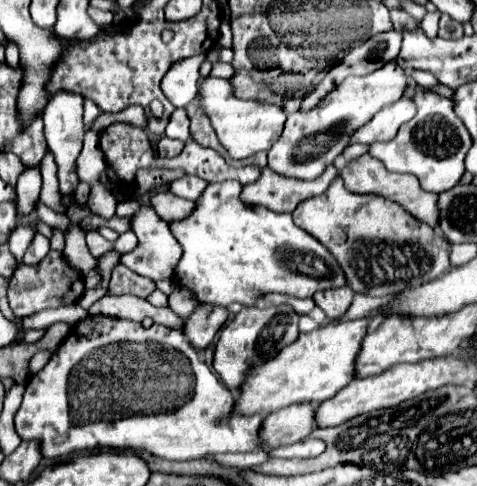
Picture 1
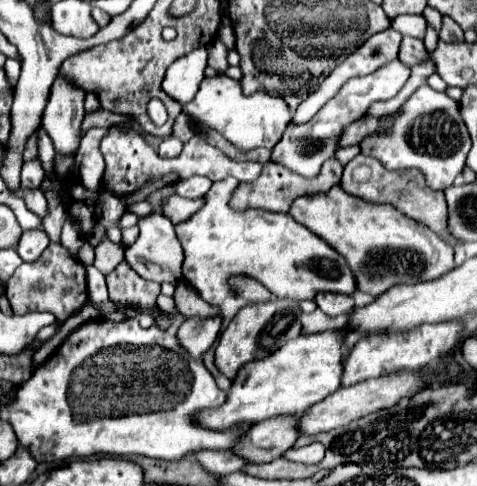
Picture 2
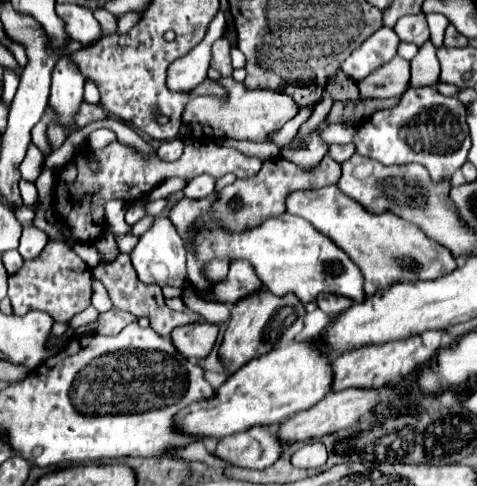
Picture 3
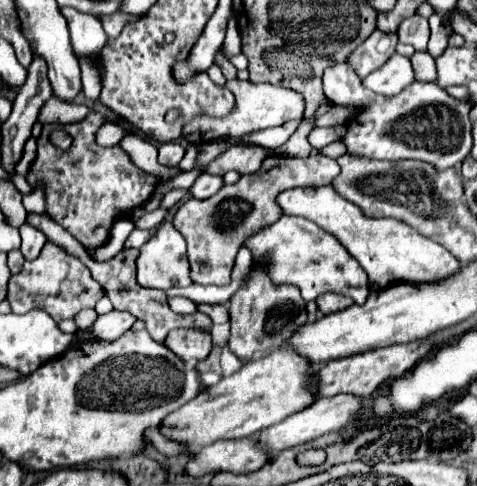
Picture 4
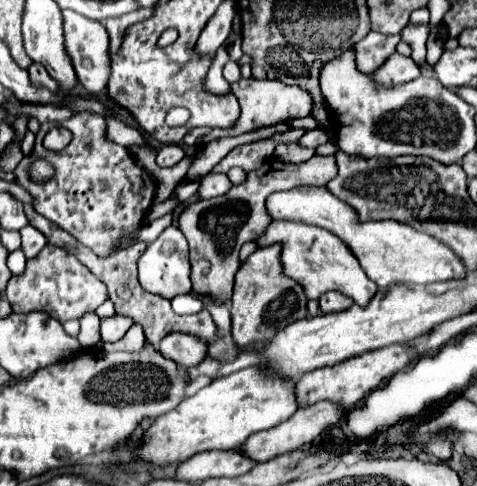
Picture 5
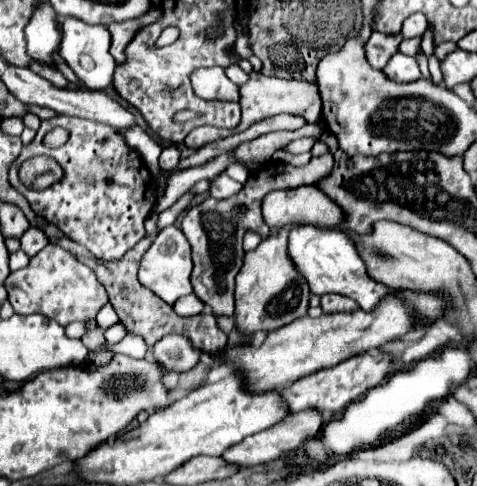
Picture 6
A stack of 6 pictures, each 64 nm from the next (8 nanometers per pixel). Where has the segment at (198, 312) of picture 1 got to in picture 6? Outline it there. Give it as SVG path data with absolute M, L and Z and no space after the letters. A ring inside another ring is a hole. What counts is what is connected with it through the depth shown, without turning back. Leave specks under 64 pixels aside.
M168 334L150 348L152 360L158 362L166 372L188 372L192 370L202 356L202 350L192 348L190 340L178 334Z

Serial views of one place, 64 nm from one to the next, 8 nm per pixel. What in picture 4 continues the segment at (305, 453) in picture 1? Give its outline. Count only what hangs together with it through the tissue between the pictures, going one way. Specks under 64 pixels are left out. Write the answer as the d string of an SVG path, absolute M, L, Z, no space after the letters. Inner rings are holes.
M308 450L308 452L304 452L304 454L298 456L298 462L300 464L312 464L312 466L316 466L316 464L322 464L324 458L326 456L324 456L322 450Z

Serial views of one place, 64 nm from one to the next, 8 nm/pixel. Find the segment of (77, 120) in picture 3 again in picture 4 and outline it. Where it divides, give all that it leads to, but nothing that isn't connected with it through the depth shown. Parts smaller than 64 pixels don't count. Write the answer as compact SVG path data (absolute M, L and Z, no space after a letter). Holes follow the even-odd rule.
M52 96L42 108L40 108L40 114L38 114L38 122L40 124L68 124L68 122L76 122L76 120L82 120L86 114L88 114L88 106L84 104L76 104L76 102L64 102L64 100L58 100L56 96Z

